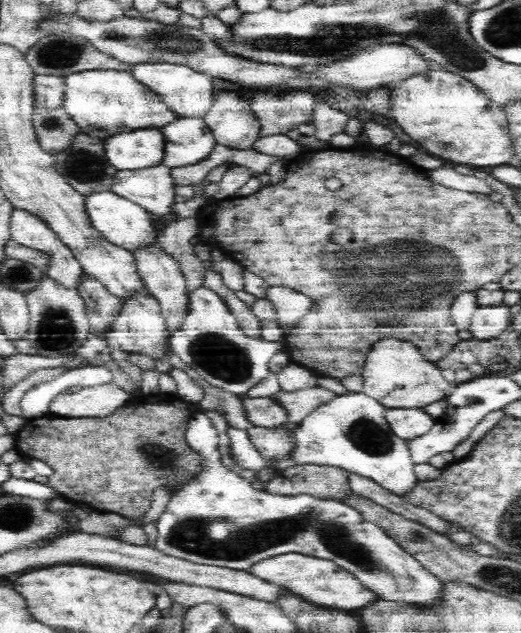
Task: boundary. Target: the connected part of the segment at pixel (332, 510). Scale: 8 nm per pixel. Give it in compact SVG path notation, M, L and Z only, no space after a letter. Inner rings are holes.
M198 412L189 420L185 430L185 442L189 449L199 454L201 469L174 491L165 512L159 517L159 534L154 546L158 551L199 565L246 572L259 561L271 560L289 553L304 554L337 562L337 565L355 573L365 587L376 591L383 600L427 603L437 599L441 591L441 579L397 544L381 526L365 520L361 513L348 504L317 500L309 495L270 495L263 490L253 489L249 479L239 477L233 470L227 470L219 452L217 430L205 412Z

